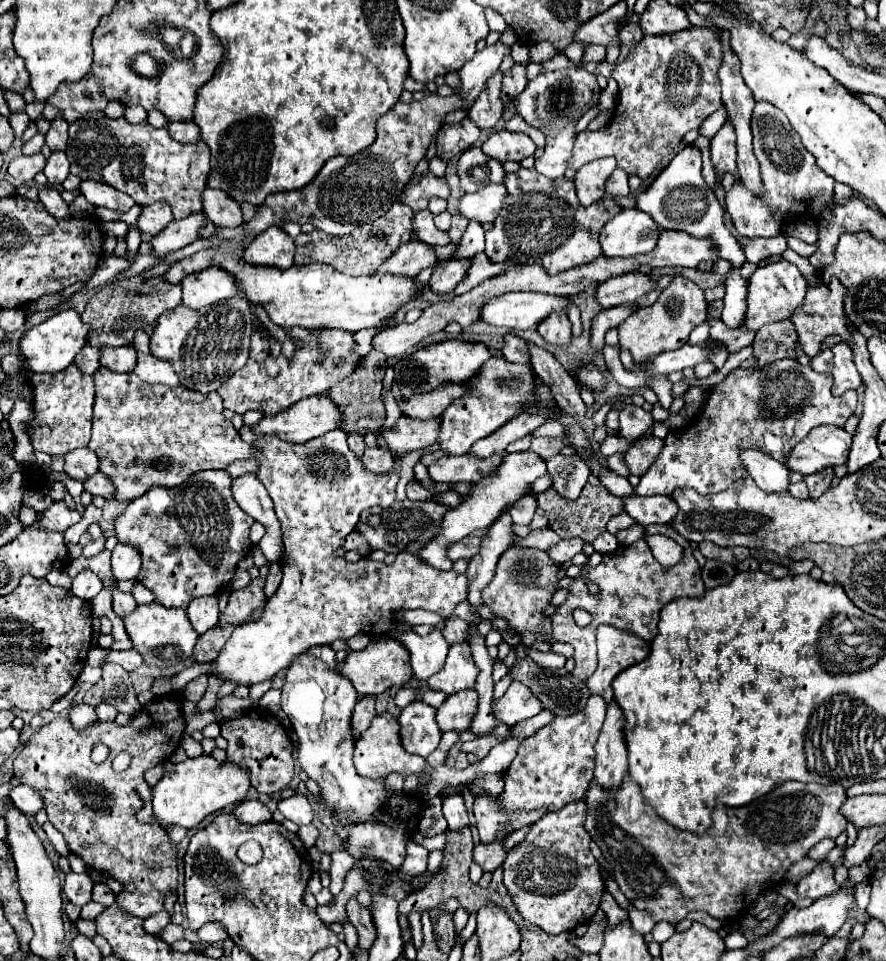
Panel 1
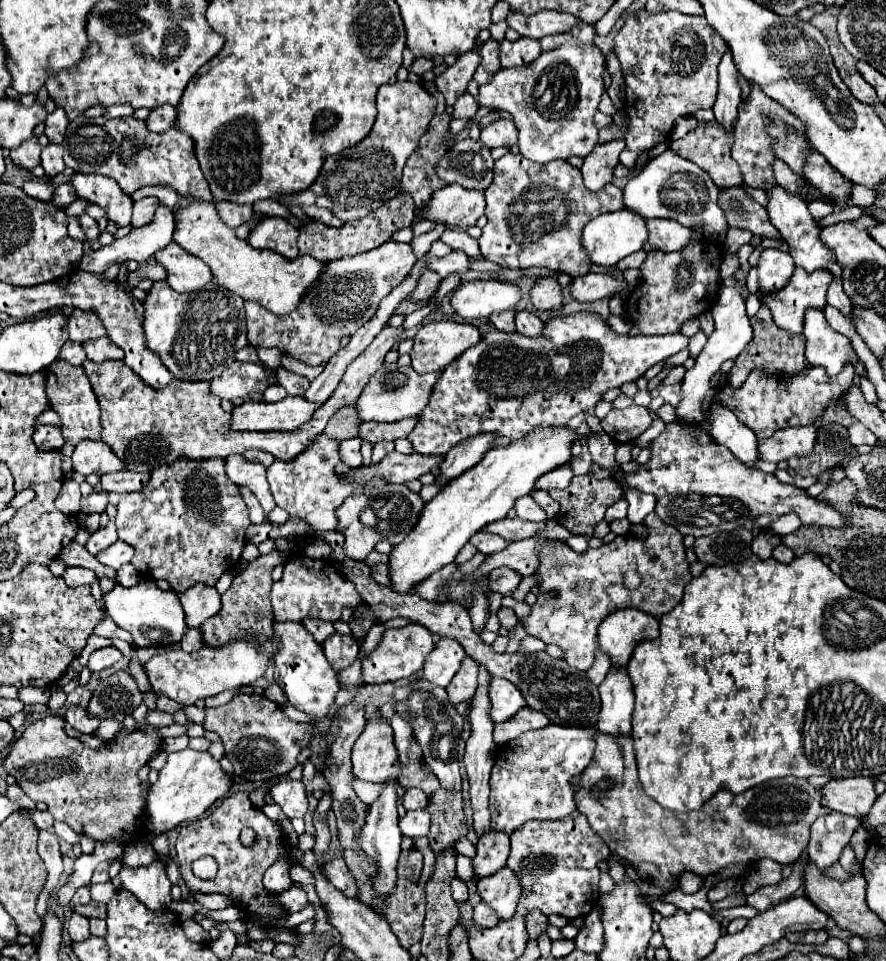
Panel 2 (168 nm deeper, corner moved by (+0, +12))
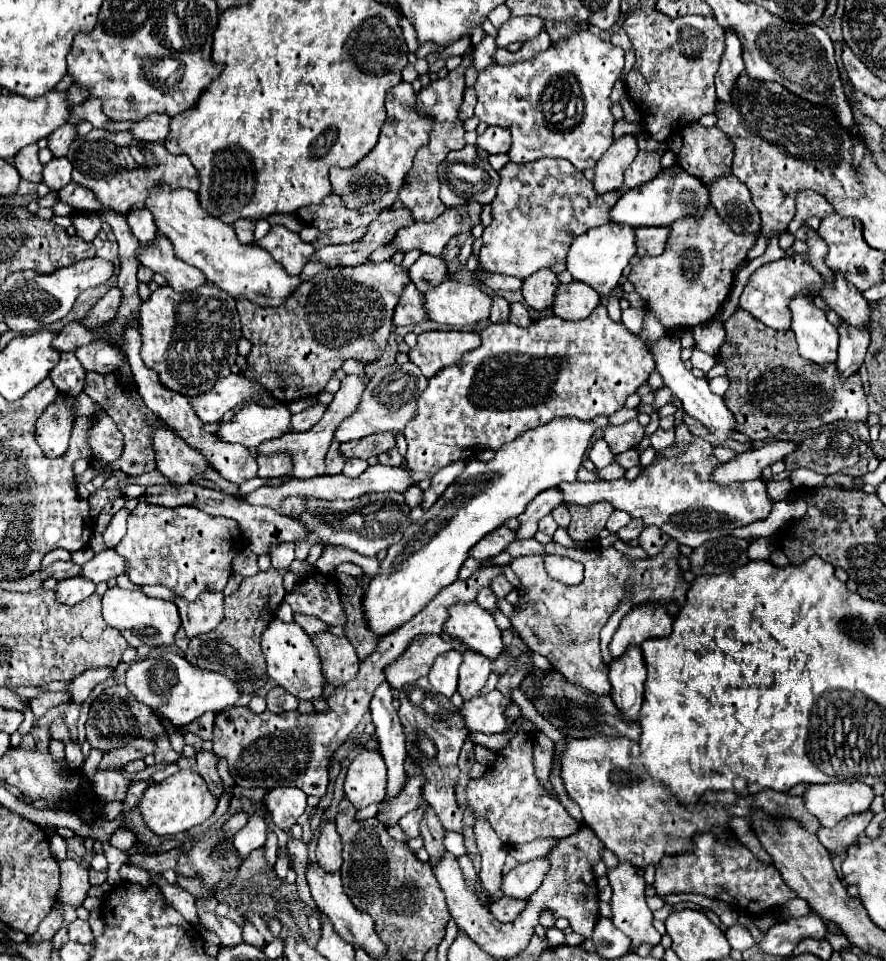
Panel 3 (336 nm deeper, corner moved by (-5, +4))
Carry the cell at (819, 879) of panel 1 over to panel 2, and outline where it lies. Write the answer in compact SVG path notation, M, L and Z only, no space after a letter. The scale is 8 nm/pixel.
M835 811L819 817L811 827L811 841L807 845L811 861L823 871L831 867L839 859L841 849L851 841L851 835L859 829L859 825L859 819Z

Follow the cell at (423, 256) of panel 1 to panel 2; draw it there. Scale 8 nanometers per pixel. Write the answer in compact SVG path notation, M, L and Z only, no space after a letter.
M387 241L375 251L329 261L319 279L305 291L299 305L287 315L275 315L255 301L245 301L249 345L277 347L305 365L327 363L339 351L341 339L351 337L351 333L375 315L379 303L411 273L415 261L417 257L409 243Z

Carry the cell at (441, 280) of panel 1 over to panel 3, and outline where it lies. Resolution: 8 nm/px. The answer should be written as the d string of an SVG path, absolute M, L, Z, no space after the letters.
M412 283L404 289L396 311L394 311L394 323L400 325L416 325L420 321L426 321L428 317L424 315L424 293L416 291Z

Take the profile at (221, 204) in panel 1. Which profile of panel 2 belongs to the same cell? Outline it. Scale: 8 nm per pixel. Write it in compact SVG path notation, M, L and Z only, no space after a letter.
M215 203L219 217L223 219L225 225L231 229L237 229L239 225L247 223L253 217L253 207L251 205L233 205L233 203Z

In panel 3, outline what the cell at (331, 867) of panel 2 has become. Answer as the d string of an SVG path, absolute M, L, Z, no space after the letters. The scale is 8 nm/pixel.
M326 823L322 827L318 847L316 847L316 857L318 857L318 865L324 871L340 871L340 867L342 867L342 843L340 843L340 835L336 833L334 823Z

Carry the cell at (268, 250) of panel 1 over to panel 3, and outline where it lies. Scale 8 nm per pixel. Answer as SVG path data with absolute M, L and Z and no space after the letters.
M274 225L268 235L258 241L258 245L266 249L274 261L278 261L288 271L288 275L298 275L314 253L310 243L304 243L298 233L282 225Z

